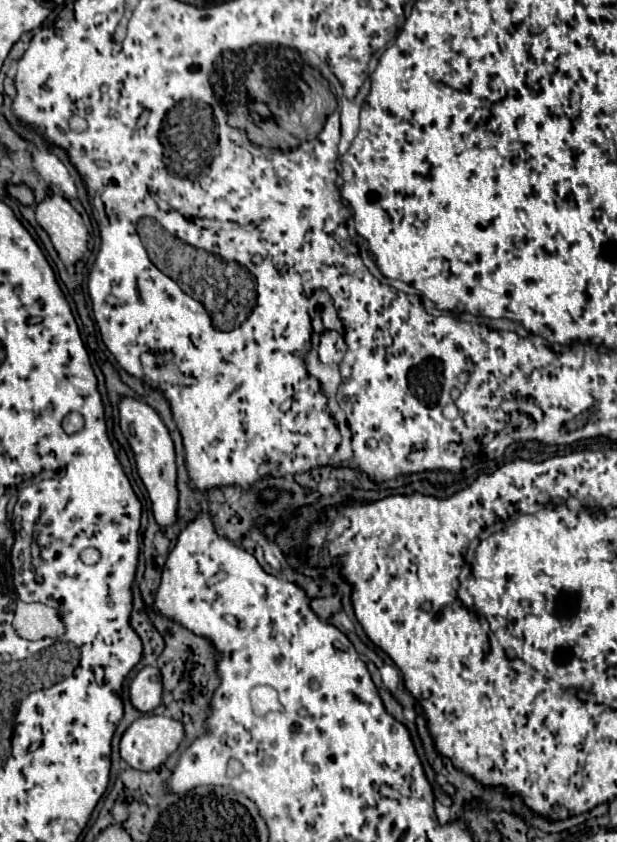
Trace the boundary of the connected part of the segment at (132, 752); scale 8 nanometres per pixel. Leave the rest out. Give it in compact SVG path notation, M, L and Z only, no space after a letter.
M142 715L124 733L120 741L120 755L130 767L138 771L152 771L160 767L180 747L182 741L184 741L184 725L180 721L164 715Z

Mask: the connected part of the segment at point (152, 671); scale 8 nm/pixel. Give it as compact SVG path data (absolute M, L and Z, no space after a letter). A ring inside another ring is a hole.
M144 667L130 683L130 699L132 705L150 713L162 703L162 675L158 667Z

